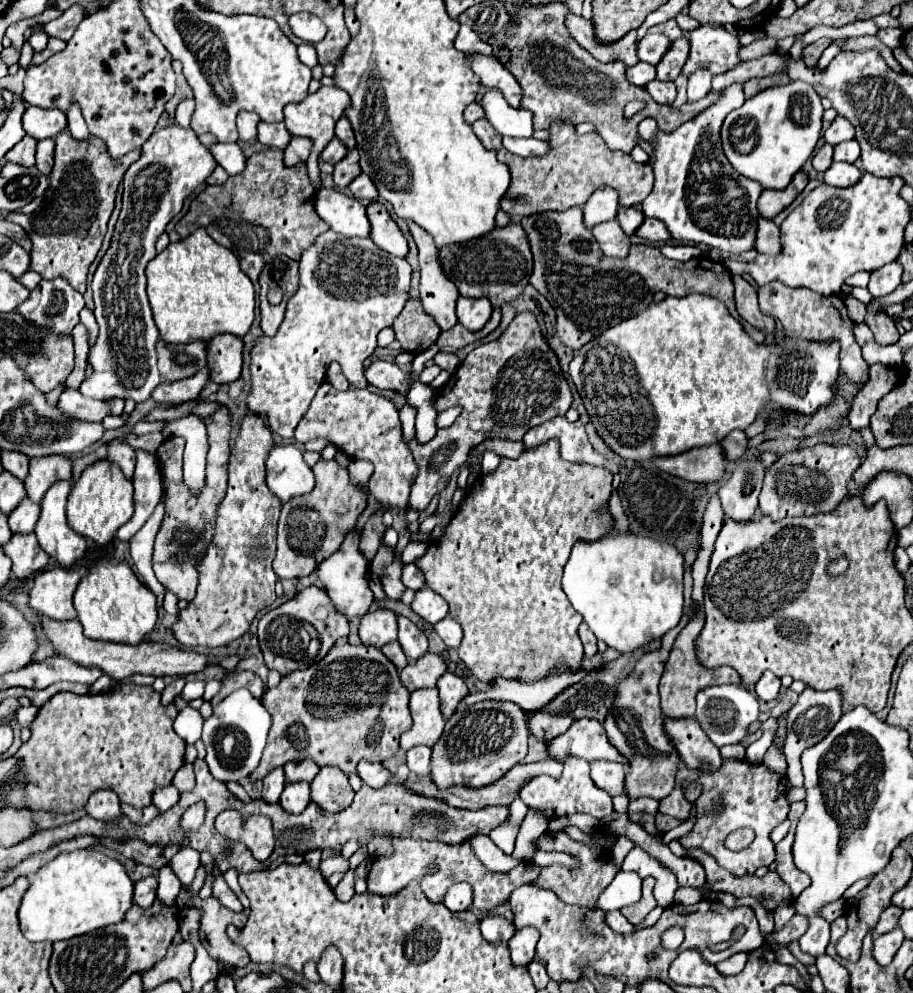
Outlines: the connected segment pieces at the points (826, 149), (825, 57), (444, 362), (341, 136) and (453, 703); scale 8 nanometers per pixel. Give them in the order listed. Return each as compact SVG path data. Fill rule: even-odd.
M825 143L813 157L813 169L819 173L825 173L825 169L829 169L829 165L833 163L833 147L829 143Z
M838 39L835 40L825 51L822 53L817 66L820 70L826 69L826 67L829 65L830 61L841 52L841 47L843 45L843 42Z
M439 351L433 361L447 373L455 373L455 369L459 367L459 357L453 353L445 353L445 351Z
M341 117L335 125L335 137L347 147L347 149L355 149L355 137L353 137L353 129L347 117Z
M449 671L439 677L437 689L439 689L439 699L441 699L441 713L445 717L451 717L457 705L461 703L461 699L469 693L465 681L459 675L453 675Z

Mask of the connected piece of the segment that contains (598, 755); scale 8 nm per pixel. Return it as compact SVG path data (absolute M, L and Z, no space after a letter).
M589 719L575 721L563 735L551 741L547 751L557 761L563 761L565 757L573 755L573 757L583 757L587 761L605 759L627 765L625 757L621 757L621 753L617 753L617 749L609 745L603 725L599 721L589 721Z

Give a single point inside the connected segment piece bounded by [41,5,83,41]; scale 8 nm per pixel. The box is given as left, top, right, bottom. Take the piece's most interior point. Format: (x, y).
(63, 27)

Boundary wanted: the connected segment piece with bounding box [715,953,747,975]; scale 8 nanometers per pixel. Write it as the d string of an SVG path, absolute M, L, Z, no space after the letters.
M741 953L739 959L727 959L727 961L721 961L717 963L715 967L717 969L723 969L723 975L735 975L735 973L741 973L741 969L745 967L745 961L747 961L747 953Z

